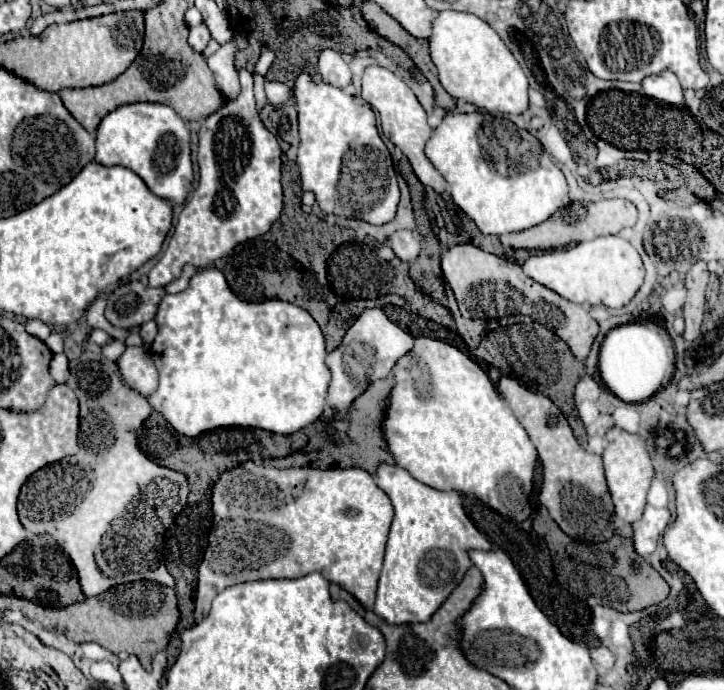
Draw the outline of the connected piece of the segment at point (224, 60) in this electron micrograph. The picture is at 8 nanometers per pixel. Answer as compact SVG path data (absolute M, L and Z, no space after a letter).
M231 40L231 42L223 44L215 54L211 54L207 58L207 66L211 68L211 72L215 76L215 82L217 82L219 90L221 90L221 94L227 100L237 98L239 92L241 92L241 84L239 84L239 78L237 78L237 70L233 66L235 54L237 54L235 40Z

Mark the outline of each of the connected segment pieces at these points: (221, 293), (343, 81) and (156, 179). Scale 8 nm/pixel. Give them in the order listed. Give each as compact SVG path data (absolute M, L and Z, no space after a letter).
M205 268L195 272L195 276L191 278L191 284L187 290L179 292L179 294L167 294L161 304L159 304L159 312L155 316L157 324L159 324L159 334L155 338L155 342L151 344L151 358L159 370L159 388L157 392L153 392L149 396L149 404L153 406L153 410L161 412L165 416L165 420L179 432L185 436L199 436L201 432L213 430L213 428L221 428L221 426L243 426L243 428L261 428L267 432L275 432L275 434L293 434L301 428L311 426L325 410L325 398L327 398L327 386L331 380L331 372L325 364L325 340L321 334L321 328L317 326L317 322L311 318L311 314L291 302L283 302L283 300L267 300L267 302L243 302L239 300L227 286L225 276L217 270L217 268Z
M323 50L317 68L325 84L331 84L335 88L345 88L351 84L351 70L343 56L335 50Z
M127 104L109 112L97 130L97 164L125 166L133 170L147 188L173 204L183 204L191 192L193 164L189 148L189 130L177 112L167 104Z

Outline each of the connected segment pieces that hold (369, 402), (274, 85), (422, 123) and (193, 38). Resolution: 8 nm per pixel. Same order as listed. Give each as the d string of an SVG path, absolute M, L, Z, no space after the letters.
M393 376L383 378L383 380L375 380L365 392L363 396L359 396L351 408L349 408L349 440L345 444L329 444L325 436L309 436L309 444L285 458L275 458L275 460L267 460L267 466L273 468L363 468L369 474L377 472L379 464L395 464L389 448L387 448L387 440L383 436L381 430L381 422L385 416L385 408L387 408L387 400L391 394L391 388L395 386Z
M269 82L269 84L264 84L264 89L268 103L271 104L271 106L285 104L285 102L289 102L289 98L291 98L289 88L287 88L285 84L281 84L281 82Z
M369 66L369 68L365 68L365 74L363 74L363 98L371 104L373 110L379 112L383 134L409 158L413 172L417 174L421 184L431 186L437 194L443 194L445 180L423 152L433 130L427 124L427 114L425 114L423 106L419 104L417 96L413 94L413 90L399 76L395 76L391 70L387 70L383 66Z
M205 24L193 26L193 28L189 30L189 44L191 44L191 48L195 48L197 52L203 52L209 40L211 40L211 34L209 34L209 28L207 28Z

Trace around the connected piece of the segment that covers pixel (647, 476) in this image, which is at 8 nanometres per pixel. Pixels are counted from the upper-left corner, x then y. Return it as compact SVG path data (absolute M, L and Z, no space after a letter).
M611 428L607 432L607 440L609 440L609 446L603 452L603 464L605 464L607 486L615 504L615 516L633 524L643 514L645 496L655 474L653 464L651 464L645 440L639 434L629 434L621 428Z

